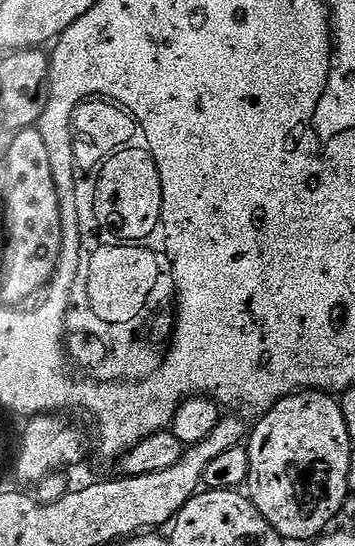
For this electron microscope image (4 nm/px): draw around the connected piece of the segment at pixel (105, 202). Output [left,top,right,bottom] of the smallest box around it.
[90,151,162,238]

